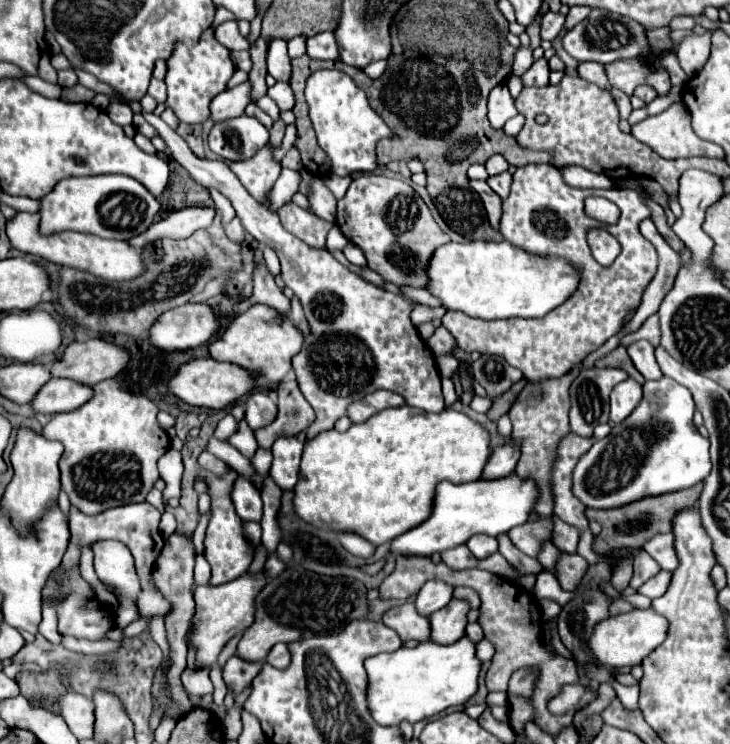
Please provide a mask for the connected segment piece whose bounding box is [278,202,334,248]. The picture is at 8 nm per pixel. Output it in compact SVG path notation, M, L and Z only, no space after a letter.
M286 202L284 206L280 206L278 216L282 220L282 226L290 234L294 234L302 242L306 242L310 248L324 248L326 236L328 236L330 228L334 226L332 222L322 220L316 214L310 214L306 210L302 210L294 202Z

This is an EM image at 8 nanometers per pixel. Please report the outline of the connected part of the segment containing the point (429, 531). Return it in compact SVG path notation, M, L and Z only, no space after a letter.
M516 474L498 478L498 480L476 480L476 482L464 482L464 484L440 482L436 486L436 496L434 496L430 516L422 524L394 538L390 542L390 554L430 558L436 552L444 552L460 544L466 544L468 538L474 534L498 536L502 532L508 532L514 526L520 526L528 520L528 514L532 512L532 506L536 500L534 490L536 486L532 480L522 482Z

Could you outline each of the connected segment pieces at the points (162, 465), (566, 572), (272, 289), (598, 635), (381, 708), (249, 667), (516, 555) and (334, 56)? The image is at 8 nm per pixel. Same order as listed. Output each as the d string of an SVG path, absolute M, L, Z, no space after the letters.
M170 448L160 460L158 460L158 470L162 480L166 482L166 490L164 490L164 504L168 504L170 498L180 496L180 478L182 478L182 456L178 450Z
M560 552L556 560L556 578L564 590L572 592L580 584L582 576L586 574L586 568L588 568L588 562L582 556Z
M264 264L254 270L252 280L254 280L254 290L252 290L252 296L248 298L248 304L262 302L262 304L272 306L274 310L284 312L284 316L290 314L290 300L288 300L288 298L282 294L282 290L276 286L274 278L268 274L268 270L266 270Z
M632 610L626 614L608 616L606 620L598 622L594 626L594 632L590 634L590 652L592 656L606 668L620 668L620 666L636 666L640 664L656 646L662 644L666 638L668 622L664 616L656 614L654 610Z
M464 636L450 646L428 640L420 642L416 648L402 646L390 654L376 654L366 660L366 672L366 700L372 718L380 726L398 726L404 720L414 724L450 706L468 702L478 688L480 660L476 658L474 644Z
M232 656L226 666L224 666L224 682L226 682L226 688L232 692L232 696L236 698L250 682L252 678L258 674L262 664L250 664L250 662L244 662L240 660L238 656Z
M502 534L502 536L498 536L496 540L498 540L498 550L500 550L500 554L502 554L514 568L518 568L520 572L528 574L528 572L534 572L536 568L542 570L542 566L538 564L536 558L530 558L530 556L526 556L524 552L518 552L518 548L514 548L514 544L510 544L510 536L508 536L508 534Z
M322 32L306 40L306 54L314 60L338 60L338 46L332 32Z

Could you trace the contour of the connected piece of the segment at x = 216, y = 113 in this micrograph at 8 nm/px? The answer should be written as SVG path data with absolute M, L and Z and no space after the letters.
M244 82L232 90L224 90L210 104L212 122L222 122L228 118L236 118L244 114L244 108L250 102L250 84Z

